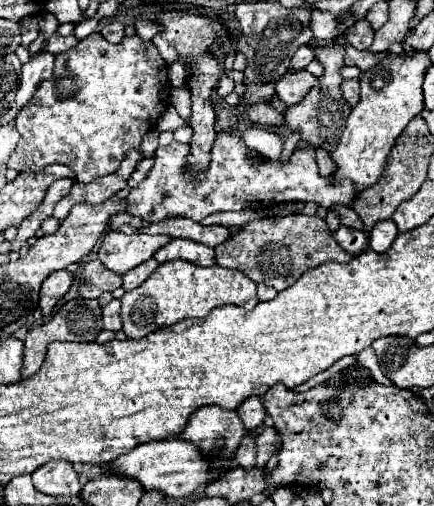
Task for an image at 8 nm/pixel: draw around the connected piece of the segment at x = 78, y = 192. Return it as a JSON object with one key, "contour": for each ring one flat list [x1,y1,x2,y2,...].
{"contour":[[131,148,131,150,127,150,127,154,123,158,123,164,119,166,117,172,107,174,103,178,97,178,95,182,89,182,89,184,81,184,81,182,73,184,71,192,55,206,53,216,59,218,59,220,65,220,67,214,71,212,73,204,79,204,79,202,89,202,89,204,105,202,107,198,111,198,113,194,117,194,119,190,123,190,127,186,127,178,135,170,137,162,143,160,143,158,145,156,143,156,141,148]]}

